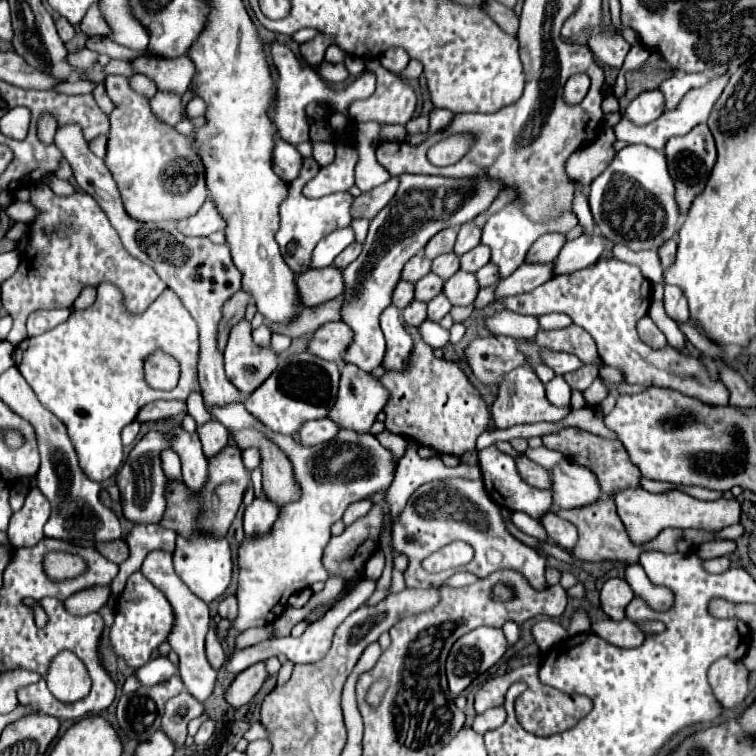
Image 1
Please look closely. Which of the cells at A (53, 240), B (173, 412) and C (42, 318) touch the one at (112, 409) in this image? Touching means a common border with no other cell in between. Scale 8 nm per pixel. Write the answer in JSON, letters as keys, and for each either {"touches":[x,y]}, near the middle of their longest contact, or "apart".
{"A":{"touches":[122,297]},"B":{"touches":[155,400]},"C":{"touches":[52,327]}}

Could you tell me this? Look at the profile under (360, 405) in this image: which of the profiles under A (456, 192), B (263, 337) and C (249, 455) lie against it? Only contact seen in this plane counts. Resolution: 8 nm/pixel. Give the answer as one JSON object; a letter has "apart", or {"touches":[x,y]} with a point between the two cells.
{"A":{"touches":[356,366]},"B":"apart","C":"apart"}

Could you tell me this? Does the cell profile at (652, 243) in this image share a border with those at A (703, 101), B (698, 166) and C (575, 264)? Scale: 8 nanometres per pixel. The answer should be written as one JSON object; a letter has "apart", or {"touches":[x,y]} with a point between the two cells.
{"A":{"touches":[646,145]},"B":{"touches":[673,183]},"C":{"touches":[600,234]}}

